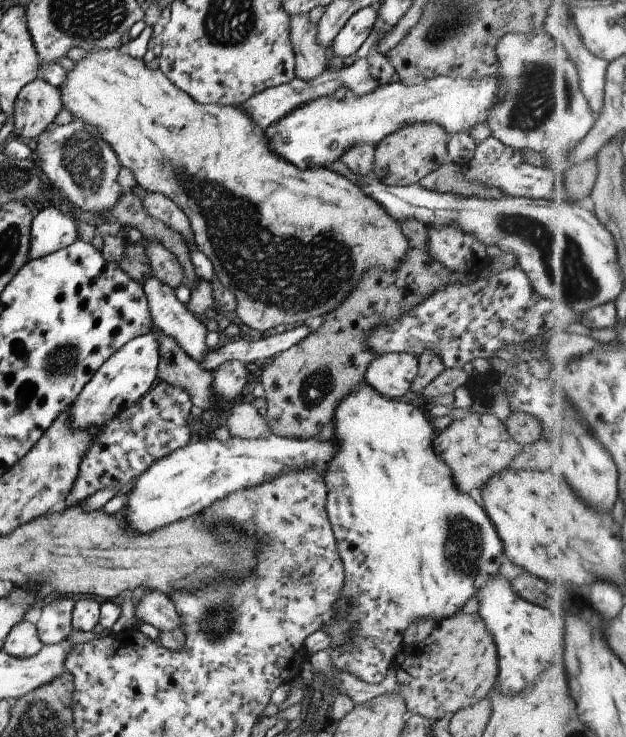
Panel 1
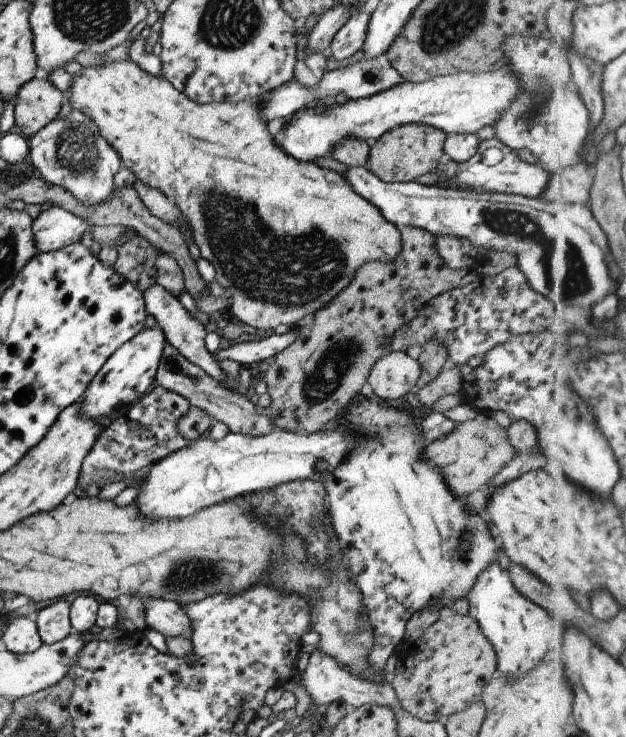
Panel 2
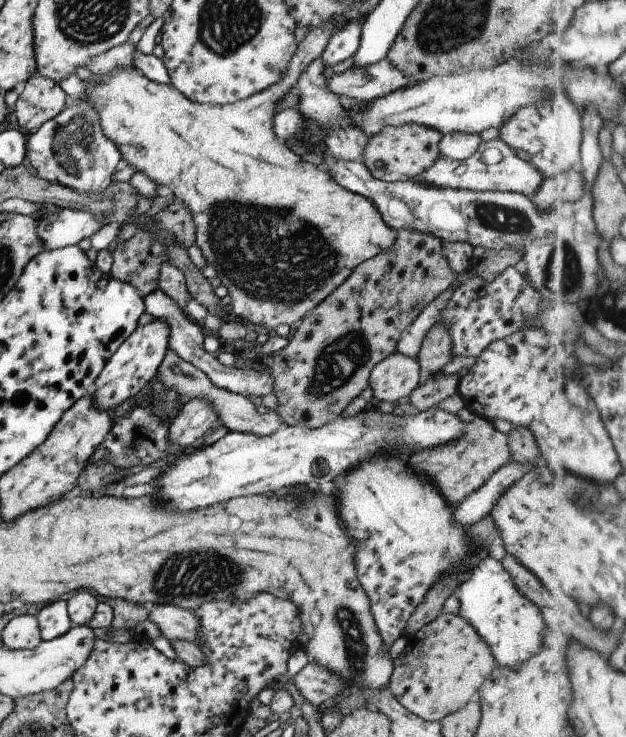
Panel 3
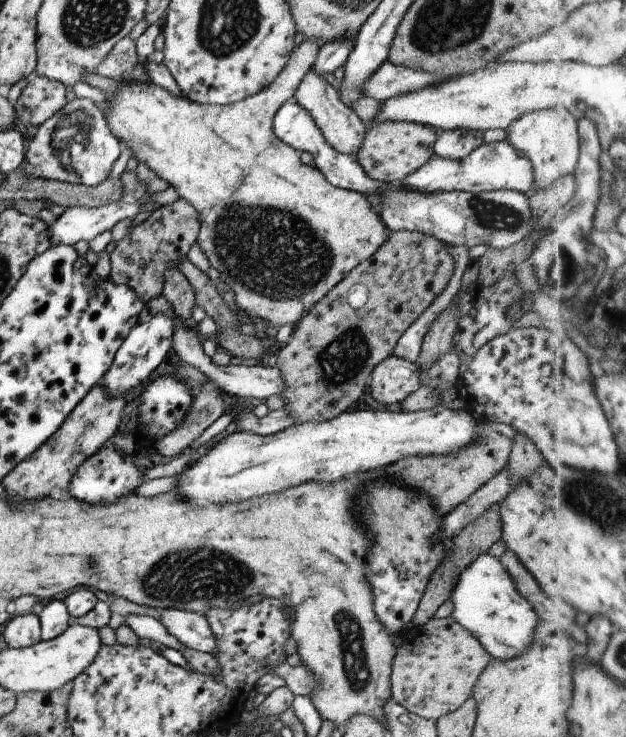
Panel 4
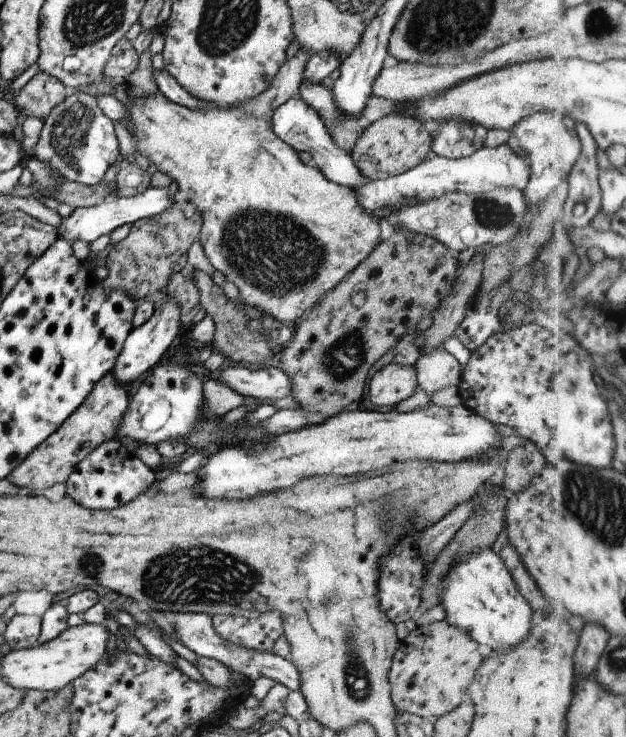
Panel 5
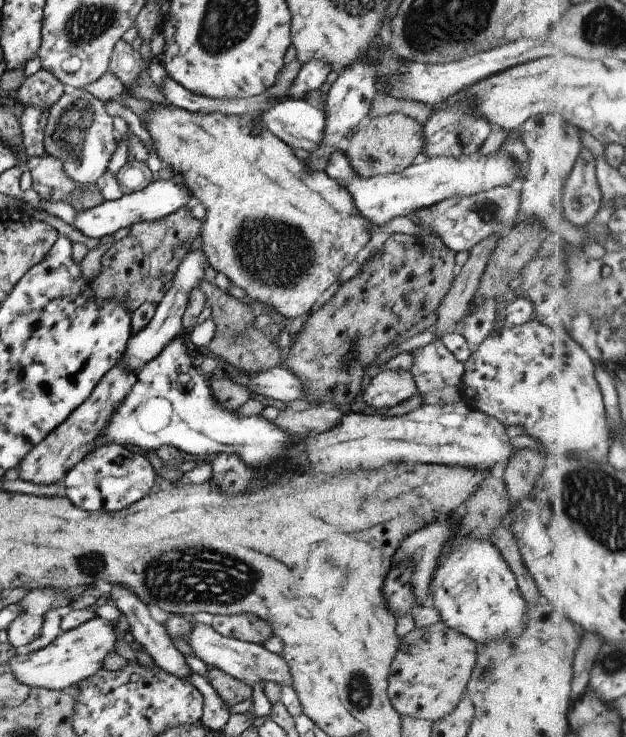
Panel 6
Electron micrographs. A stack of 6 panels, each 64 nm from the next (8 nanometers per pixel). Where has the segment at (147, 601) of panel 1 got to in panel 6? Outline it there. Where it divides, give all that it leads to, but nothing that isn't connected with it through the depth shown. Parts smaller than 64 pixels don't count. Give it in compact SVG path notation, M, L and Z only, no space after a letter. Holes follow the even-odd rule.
M192 620L192 632L188 636L188 644L192 648L194 655L202 660L207 666L218 667L223 673L229 674L247 685L253 687L262 680L272 680L278 684L292 686L292 674L282 656L278 656L266 650L262 645L250 644L249 641L226 638L218 634L210 624Z

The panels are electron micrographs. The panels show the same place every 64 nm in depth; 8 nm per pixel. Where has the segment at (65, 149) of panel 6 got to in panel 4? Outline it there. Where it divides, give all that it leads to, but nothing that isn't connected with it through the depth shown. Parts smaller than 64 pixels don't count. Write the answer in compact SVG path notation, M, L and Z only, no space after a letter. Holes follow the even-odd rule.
M75 97L52 118L38 125L38 132L26 143L25 164L34 177L84 186L98 186L120 157L120 143L114 138L103 111L89 97Z

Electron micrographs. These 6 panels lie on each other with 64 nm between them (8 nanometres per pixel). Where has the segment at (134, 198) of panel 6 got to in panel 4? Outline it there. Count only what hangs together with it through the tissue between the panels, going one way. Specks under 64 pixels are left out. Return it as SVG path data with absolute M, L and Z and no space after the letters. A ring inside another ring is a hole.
M123 198L122 200L118 200L118 202L111 202L100 208L67 208L62 215L56 218L52 225L47 226L48 238L50 238L50 244L52 246L62 243L74 246L80 240L86 240L89 243L98 234L102 234L106 230L112 230L120 220L124 220L124 218L135 218L140 212L152 212L155 210L156 204L154 204L154 200L151 198L146 198L146 200Z

